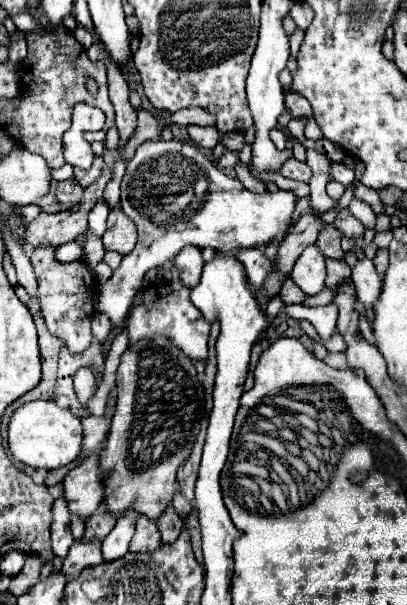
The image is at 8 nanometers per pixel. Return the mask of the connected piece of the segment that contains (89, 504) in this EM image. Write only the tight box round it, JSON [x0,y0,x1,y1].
[64,452,102,520]

